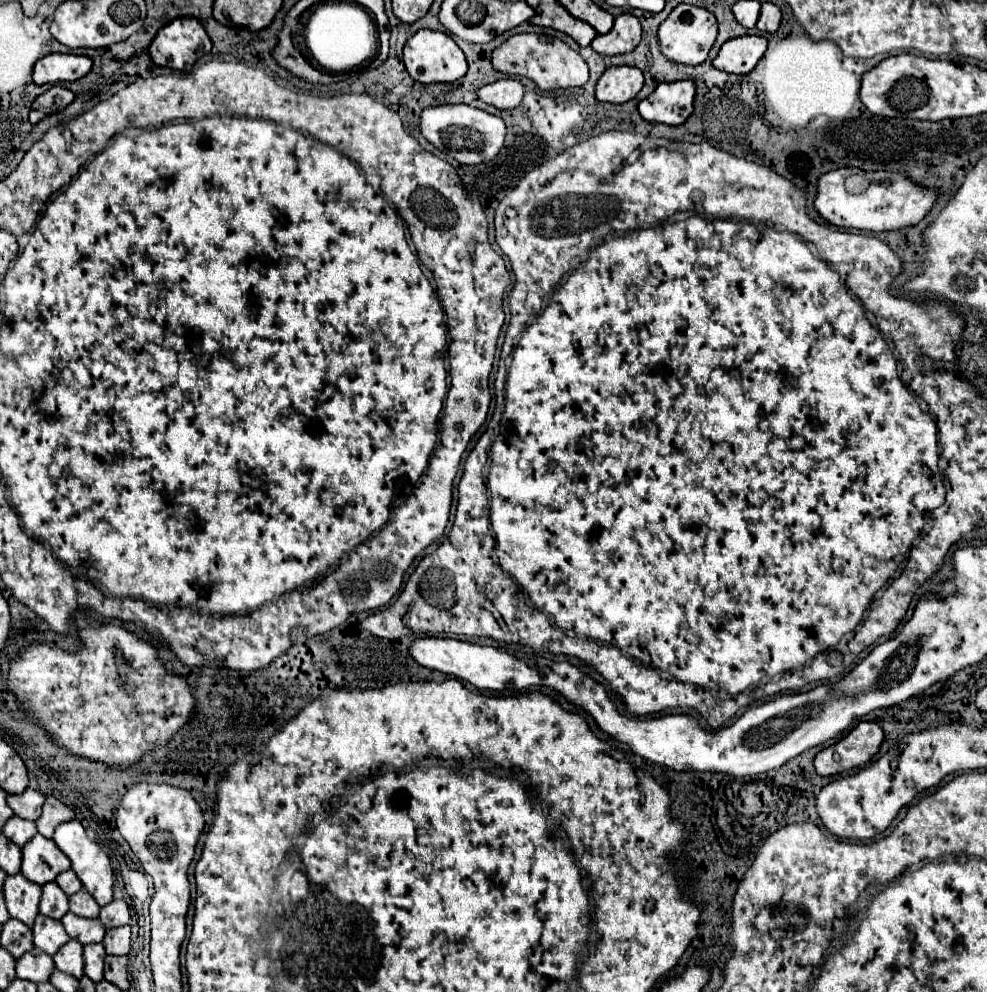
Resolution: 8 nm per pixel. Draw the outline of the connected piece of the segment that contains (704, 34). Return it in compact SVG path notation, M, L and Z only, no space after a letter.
M677 5L671 15L661 23L659 27L659 45L661 45L661 53L673 61L673 63L681 63L681 65L699 65L707 59L715 37L717 37L717 21L715 15L709 13L703 7L693 7L693 5Z

